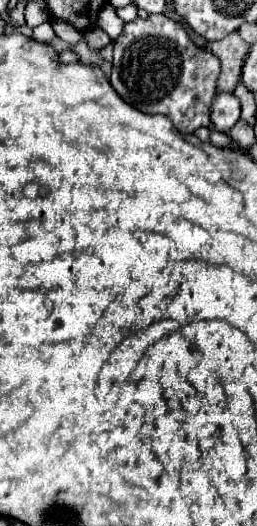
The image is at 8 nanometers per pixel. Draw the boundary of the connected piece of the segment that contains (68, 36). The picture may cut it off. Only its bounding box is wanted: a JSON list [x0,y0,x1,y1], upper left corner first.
[51,20,83,46]

